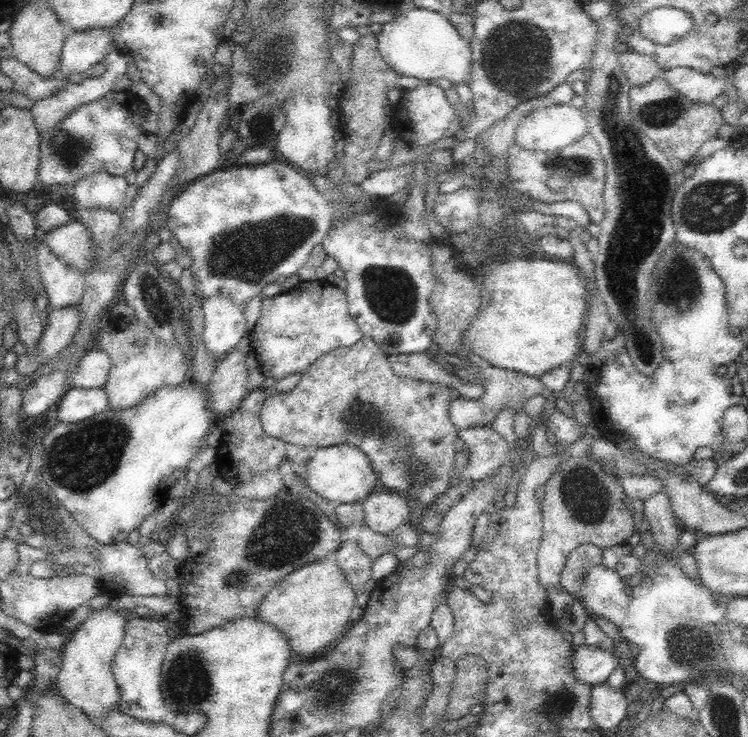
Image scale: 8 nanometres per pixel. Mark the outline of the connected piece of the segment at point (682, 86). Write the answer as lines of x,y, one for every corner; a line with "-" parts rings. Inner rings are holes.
676,67
664,71
666,84
678,94
695,102
697,106
711,104
712,100
732,84
731,74
715,77
688,67

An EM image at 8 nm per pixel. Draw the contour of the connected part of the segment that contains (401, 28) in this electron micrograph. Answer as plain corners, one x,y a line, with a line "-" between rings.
412,7
410,10
393,14
389,21
382,25
380,33
377,34
378,50
386,64
396,74
404,76
413,76
418,80
436,81
437,78
446,78
455,86
456,84
464,84
470,78
472,72
472,49
470,41
463,39
456,27
450,22
448,16
444,16
438,12
426,9

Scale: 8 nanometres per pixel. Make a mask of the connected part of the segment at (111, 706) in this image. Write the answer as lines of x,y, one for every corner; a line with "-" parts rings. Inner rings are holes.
109,605
94,612
86,622
72,632
72,638
64,644
62,667
57,677
57,689
60,695
73,706
80,708
91,720
105,720
115,713
121,713
119,705
122,699
118,684
115,682
111,666
116,651
125,636
126,620

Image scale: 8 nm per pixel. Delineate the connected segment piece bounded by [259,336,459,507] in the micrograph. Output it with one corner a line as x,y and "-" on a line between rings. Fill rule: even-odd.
363,336
350,348
332,350
328,354
324,354
322,358
318,358
314,364
308,367
308,370
302,374
299,383
293,390
272,393
271,395
267,394
259,419
261,420
263,431
268,436
282,440
284,443
290,443
296,447
309,448
315,446
317,449
322,449
344,444
356,447
356,449
359,449
368,457
372,468
377,474
379,486
384,487
387,492
410,501
412,504
417,501
418,505
422,506
424,504
424,507
427,507
451,487
450,482
452,482
452,476
454,476
454,455
457,452
455,442
459,438
459,430
452,423
452,419
450,419
450,404
452,404
453,400
448,394
446,385
396,375
392,371
392,367
390,367
387,356
384,350
380,349
372,340
372,337
368,336

